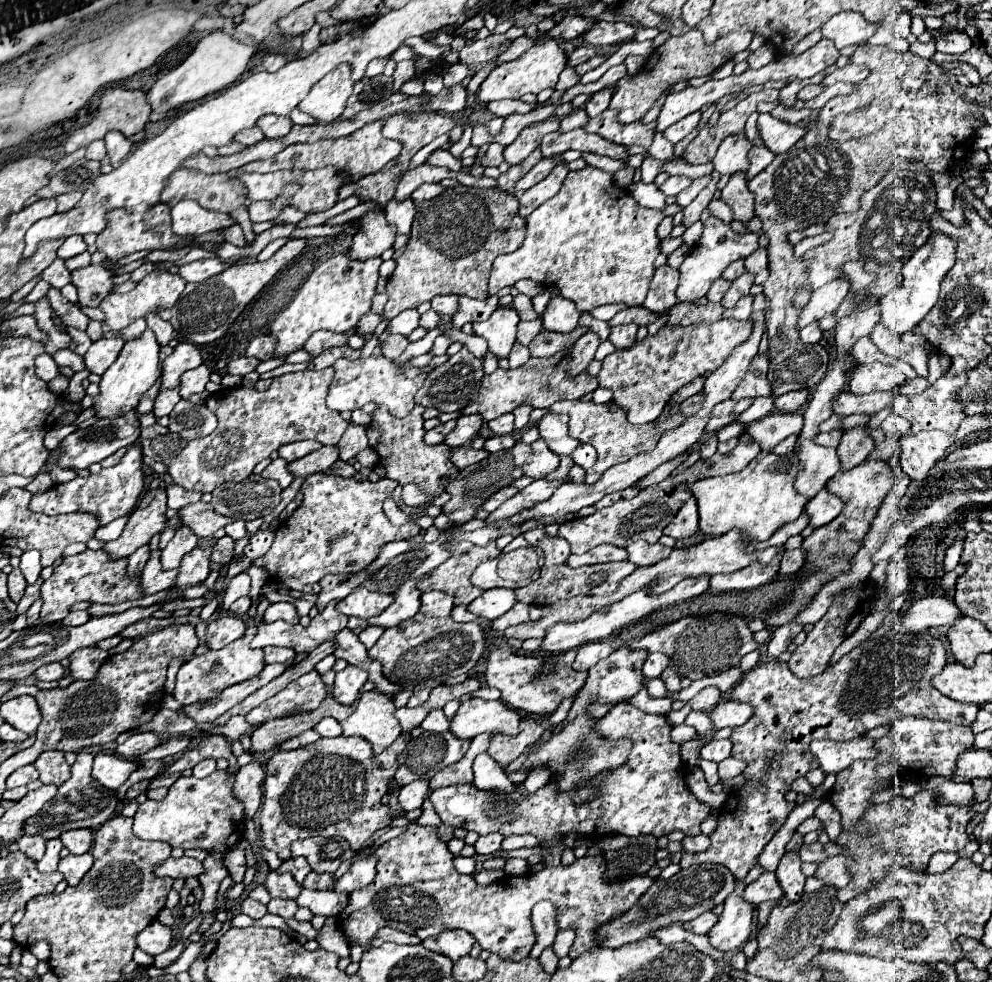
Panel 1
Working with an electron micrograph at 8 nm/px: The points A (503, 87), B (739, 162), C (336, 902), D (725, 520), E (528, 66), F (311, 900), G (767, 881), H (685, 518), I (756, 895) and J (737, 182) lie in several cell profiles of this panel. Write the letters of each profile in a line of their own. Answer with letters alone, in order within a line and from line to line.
A E
B
C F
D
G I
H
J

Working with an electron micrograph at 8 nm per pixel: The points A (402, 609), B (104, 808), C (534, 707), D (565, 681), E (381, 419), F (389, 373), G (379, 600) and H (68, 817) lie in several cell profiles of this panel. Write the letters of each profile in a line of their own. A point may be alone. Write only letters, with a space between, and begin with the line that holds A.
A
B H
C D
E
F
G

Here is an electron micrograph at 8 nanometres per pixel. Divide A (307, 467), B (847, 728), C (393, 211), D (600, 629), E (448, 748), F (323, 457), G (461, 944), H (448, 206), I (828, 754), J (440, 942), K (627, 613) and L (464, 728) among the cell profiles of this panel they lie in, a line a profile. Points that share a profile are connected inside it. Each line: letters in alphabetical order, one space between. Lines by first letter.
A F
B
C
D K
E
G J
H
I
L

